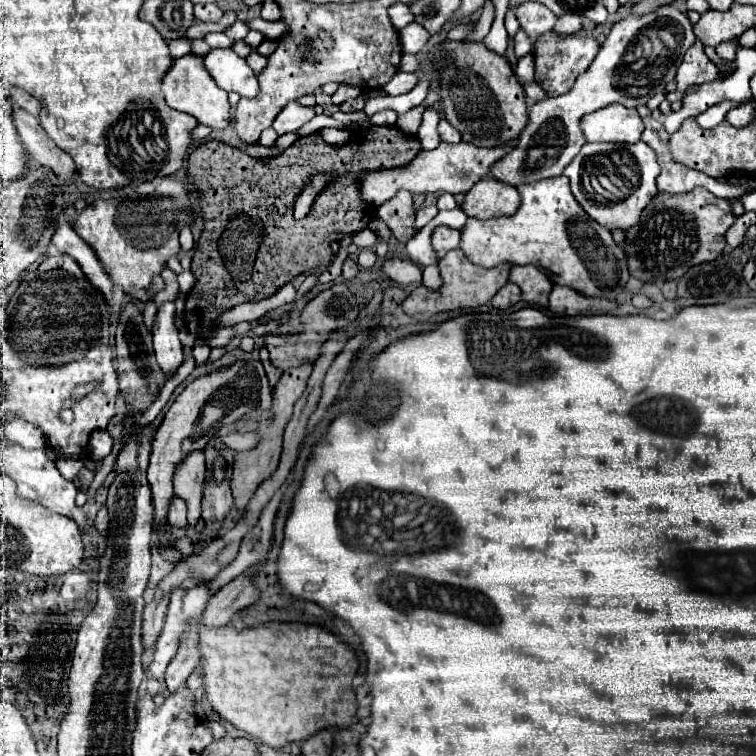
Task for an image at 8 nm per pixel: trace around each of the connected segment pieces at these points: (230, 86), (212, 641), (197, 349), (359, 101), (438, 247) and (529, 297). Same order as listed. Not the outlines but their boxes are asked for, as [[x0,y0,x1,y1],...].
[[204,50,260,98],[198,624,358,748],[192,340,211,366],[340,96,366,112],[432,226,460,260],[510,266,552,308]]

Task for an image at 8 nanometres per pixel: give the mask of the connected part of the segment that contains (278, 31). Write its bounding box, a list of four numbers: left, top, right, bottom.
[246,18,290,40]

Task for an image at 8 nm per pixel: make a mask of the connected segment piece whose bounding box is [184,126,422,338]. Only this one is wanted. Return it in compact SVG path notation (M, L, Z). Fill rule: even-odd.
M370 126L364 130L352 130L352 138L344 146L330 146L322 140L318 132L296 140L290 148L286 148L276 158L254 160L248 154L240 152L234 146L212 140L196 148L188 158L188 176L200 188L200 204L204 216L204 232L194 250L192 258L192 274L196 276L196 284L186 296L184 306L184 324L192 334L206 334L206 330L216 328L216 320L222 312L234 308L242 302L258 302L272 294L276 294L286 282L292 278L314 270L322 264L330 264L334 252L330 248L332 242L342 240L354 232L360 232L368 226L368 222L376 216L376 208L362 202L358 192L358 174L378 168L398 168L414 160L414 156L422 150L420 140L412 134L398 130L396 126ZM314 172L332 174L332 182L328 188L316 198L316 208L308 212L306 218L296 220L292 216L294 200L300 188L310 180ZM264 242L264 262L256 262L258 248Z

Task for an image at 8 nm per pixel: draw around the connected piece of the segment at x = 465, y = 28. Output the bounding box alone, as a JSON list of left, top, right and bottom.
[448,24,472,42]

